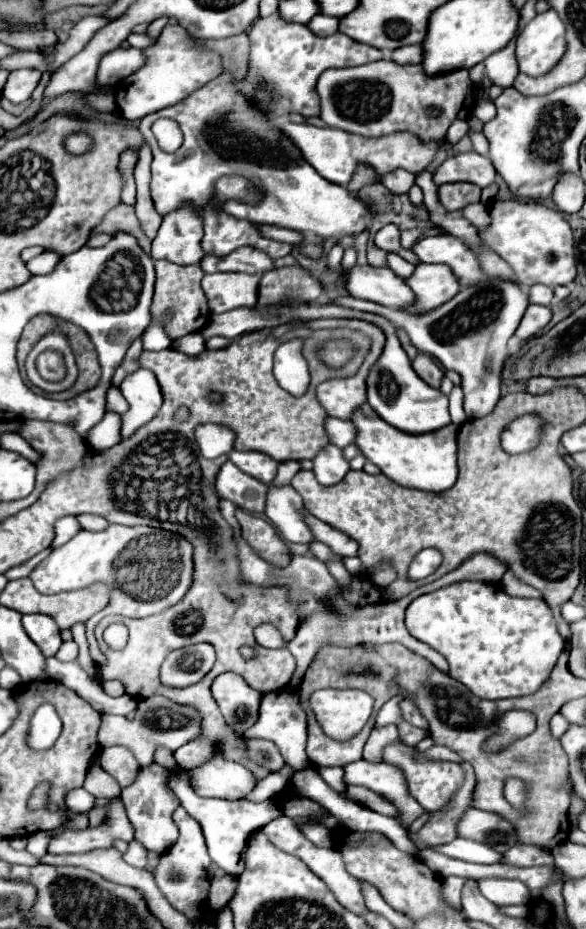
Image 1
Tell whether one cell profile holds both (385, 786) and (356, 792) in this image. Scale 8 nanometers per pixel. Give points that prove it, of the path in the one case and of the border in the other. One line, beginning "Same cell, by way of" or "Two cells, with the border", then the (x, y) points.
Two cells, with the border (347, 785), (361, 785), (379, 793), (380, 797), (388, 798), (388, 801), (391, 801), (392, 805), (395, 805), (396, 809), (400, 810), (400, 821)

